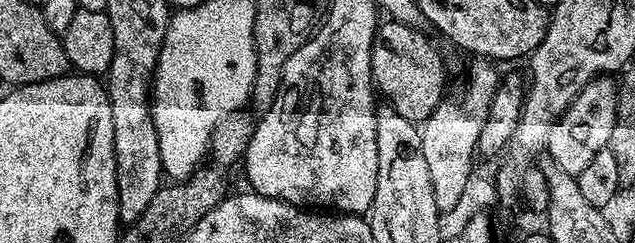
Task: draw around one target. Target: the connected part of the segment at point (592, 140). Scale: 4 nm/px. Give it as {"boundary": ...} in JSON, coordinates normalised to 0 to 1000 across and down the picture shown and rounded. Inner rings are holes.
{"boundary":[[[945,313],[935,321],[932,337],[921,346],[917,379],[899,416],[893,457],[868,514],[858,634],[860,646],[869,650],[877,675],[877,691],[883,691],[883,708],[896,708],[909,724],[934,663],[934,642],[940,642],[940,626],[946,626],[961,605],[962,564],[965,560],[965,510],[972,477],[972,444],[969,432],[973,407],[975,379],[967,317]]]}

